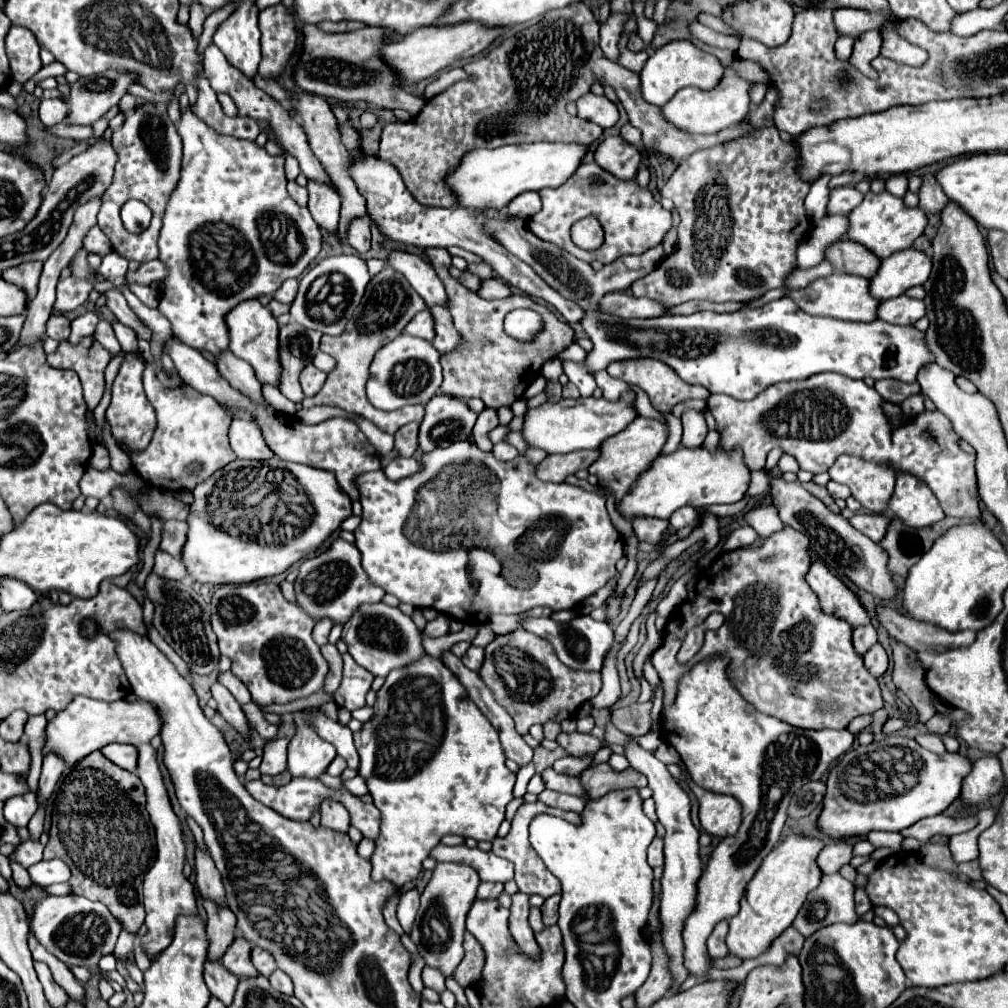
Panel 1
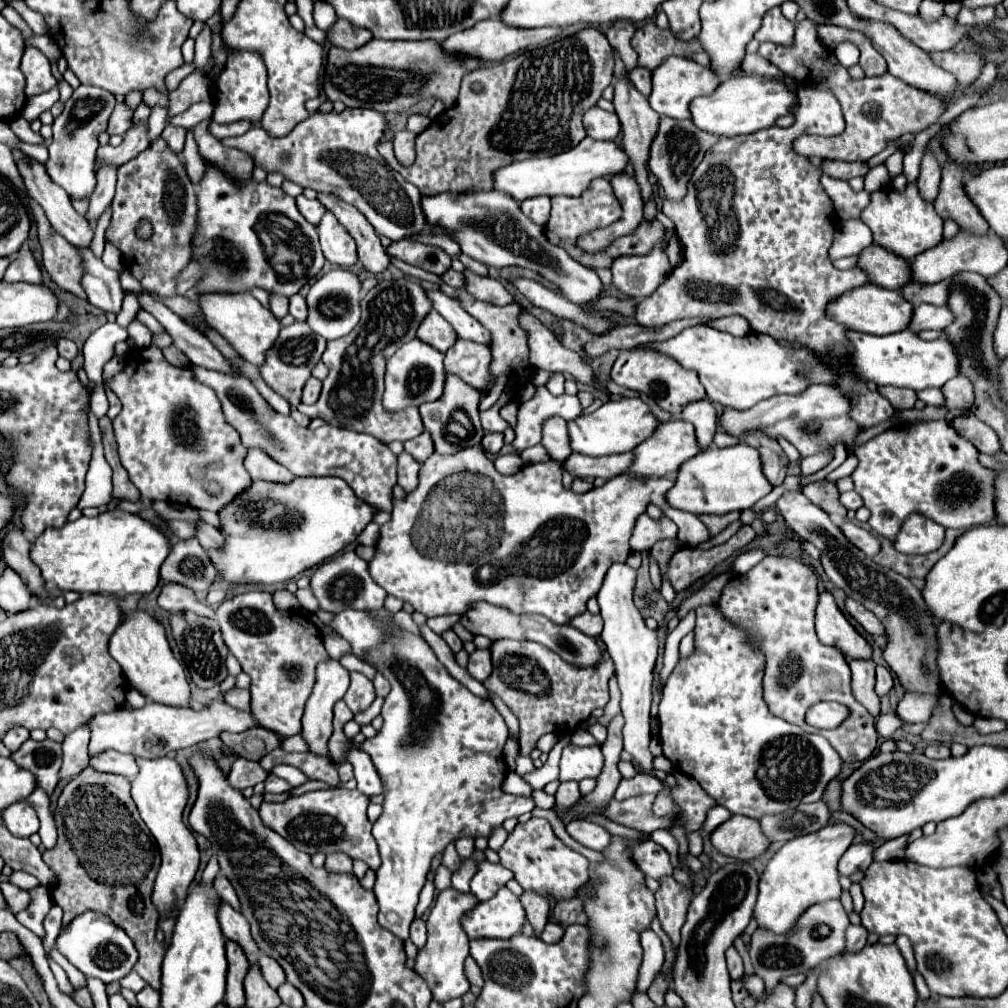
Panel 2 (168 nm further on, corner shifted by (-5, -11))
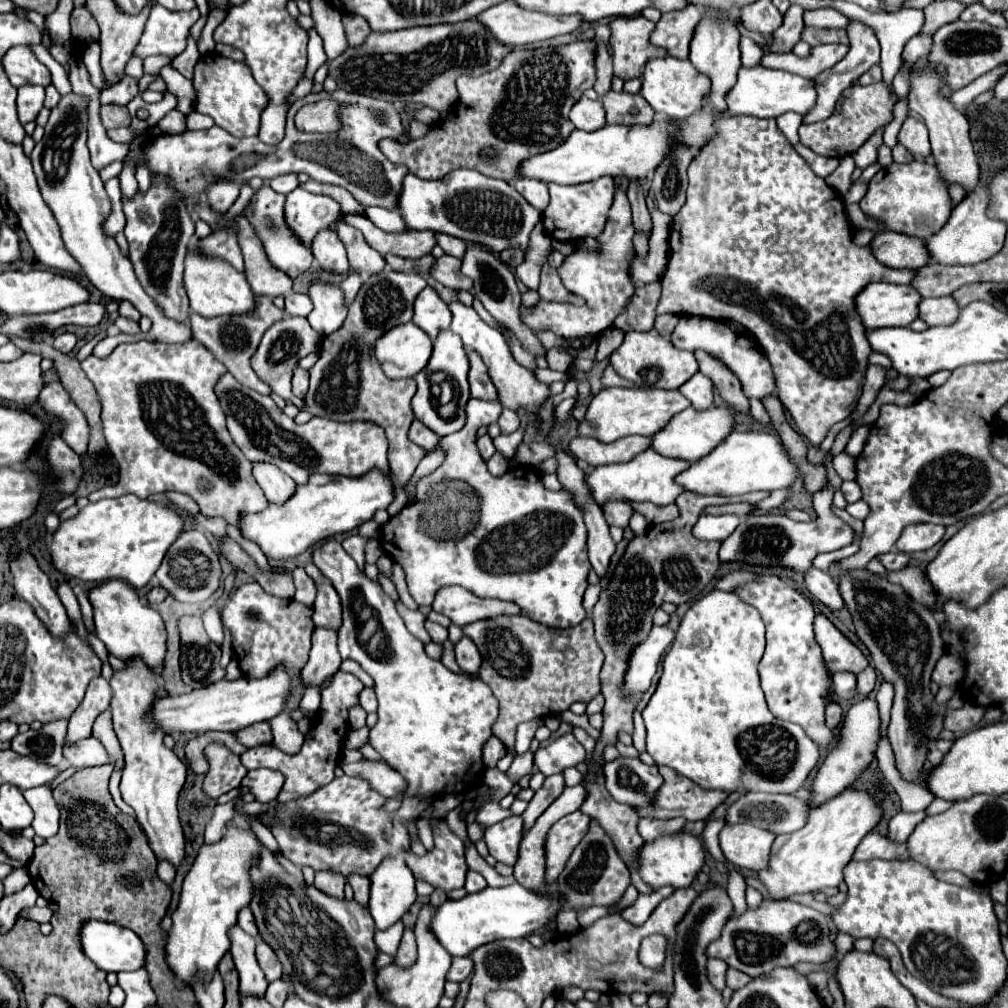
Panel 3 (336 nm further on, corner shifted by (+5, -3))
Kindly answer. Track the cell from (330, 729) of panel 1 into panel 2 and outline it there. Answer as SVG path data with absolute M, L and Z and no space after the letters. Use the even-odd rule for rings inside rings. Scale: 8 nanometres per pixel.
M349 750L345 754L345 760L353 766L355 772L355 780L357 780L357 790L371 796L371 794L381 794L381 780L379 774L375 770L375 766L371 764L369 754L361 752L361 750Z

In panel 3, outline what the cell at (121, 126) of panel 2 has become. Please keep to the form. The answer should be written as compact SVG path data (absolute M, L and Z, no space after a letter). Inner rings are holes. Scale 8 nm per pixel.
M125 76L117 86L101 92L101 104L129 104L139 94L139 80Z

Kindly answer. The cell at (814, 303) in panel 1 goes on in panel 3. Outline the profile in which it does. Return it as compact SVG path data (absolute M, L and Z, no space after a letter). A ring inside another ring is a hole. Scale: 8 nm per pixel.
M869 284L857 298L857 310L867 330L885 326L909 326L919 316L921 294L913 286Z

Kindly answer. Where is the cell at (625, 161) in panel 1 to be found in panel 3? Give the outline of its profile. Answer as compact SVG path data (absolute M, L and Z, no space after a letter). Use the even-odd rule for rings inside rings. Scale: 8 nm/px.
M617 190L613 206L607 214L605 230L597 236L599 250L585 250L577 248L567 256L559 268L559 278L567 292L581 296L587 306L573 306L573 304L561 304L561 302L547 302L539 300L533 308L521 306L521 318L523 324L531 330L551 330L563 340L583 340L589 336L599 336L603 330L613 326L613 320L625 312L625 306L629 298L635 294L635 284L629 276L631 260L633 260L633 224L631 224L631 208L627 196Z

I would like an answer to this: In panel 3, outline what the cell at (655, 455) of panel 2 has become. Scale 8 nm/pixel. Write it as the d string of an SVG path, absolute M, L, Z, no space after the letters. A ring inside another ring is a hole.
M711 406L709 410L683 410L671 418L671 422L657 432L651 448L669 458L685 458L689 462L697 462L713 448L717 448L725 438L735 430L735 410L729 406Z

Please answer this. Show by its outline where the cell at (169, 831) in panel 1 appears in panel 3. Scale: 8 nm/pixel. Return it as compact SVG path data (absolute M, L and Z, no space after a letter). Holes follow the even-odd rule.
M133 658L125 660L123 670L113 672L109 684L113 688L113 726L125 754L125 770L119 786L121 796L135 810L155 856L159 860L169 860L173 866L179 866L185 856L185 836L177 816L177 798L185 784L187 766L177 758L173 750L163 744L165 732L159 730L153 720L147 720L153 702L159 700L157 690L163 686L163 680L151 668L147 668L141 658Z

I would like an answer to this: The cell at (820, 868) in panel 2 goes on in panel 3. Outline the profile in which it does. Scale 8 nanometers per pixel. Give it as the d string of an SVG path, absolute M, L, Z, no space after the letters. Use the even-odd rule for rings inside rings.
M847 788L831 802L809 812L807 824L791 834L779 834L771 848L769 868L761 870L757 878L767 886L771 898L789 898L795 894L811 894L823 888L835 888L843 882L843 870L853 860L861 838L869 834L881 820L881 808L867 790Z

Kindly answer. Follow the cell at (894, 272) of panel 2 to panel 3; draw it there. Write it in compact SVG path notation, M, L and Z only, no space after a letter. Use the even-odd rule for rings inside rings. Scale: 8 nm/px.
M891 230L877 232L869 246L873 256L889 268L919 270L931 262L929 252L925 250L925 240L909 238L907 234L897 234Z

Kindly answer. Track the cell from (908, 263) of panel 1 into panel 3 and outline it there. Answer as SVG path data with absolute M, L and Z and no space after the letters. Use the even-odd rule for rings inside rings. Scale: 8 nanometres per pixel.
M975 188L973 194L967 194L951 212L949 222L927 240L929 254L939 264L979 264L991 256L995 256L1005 240L1007 224L987 216L989 196L983 188Z

